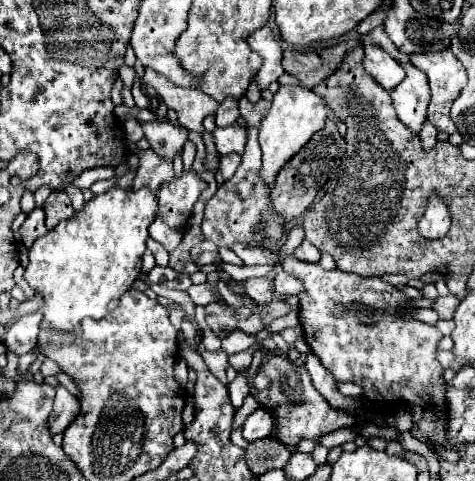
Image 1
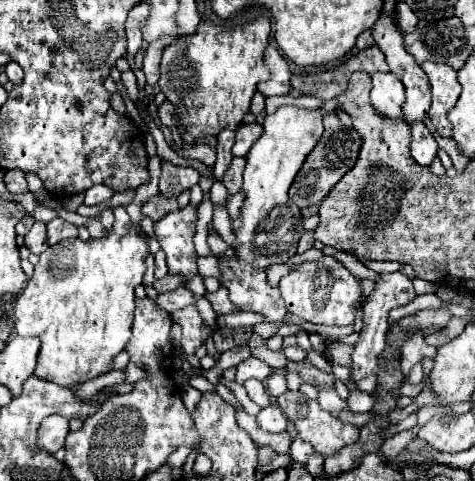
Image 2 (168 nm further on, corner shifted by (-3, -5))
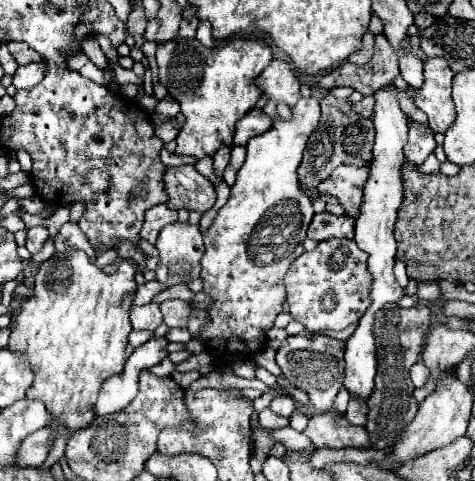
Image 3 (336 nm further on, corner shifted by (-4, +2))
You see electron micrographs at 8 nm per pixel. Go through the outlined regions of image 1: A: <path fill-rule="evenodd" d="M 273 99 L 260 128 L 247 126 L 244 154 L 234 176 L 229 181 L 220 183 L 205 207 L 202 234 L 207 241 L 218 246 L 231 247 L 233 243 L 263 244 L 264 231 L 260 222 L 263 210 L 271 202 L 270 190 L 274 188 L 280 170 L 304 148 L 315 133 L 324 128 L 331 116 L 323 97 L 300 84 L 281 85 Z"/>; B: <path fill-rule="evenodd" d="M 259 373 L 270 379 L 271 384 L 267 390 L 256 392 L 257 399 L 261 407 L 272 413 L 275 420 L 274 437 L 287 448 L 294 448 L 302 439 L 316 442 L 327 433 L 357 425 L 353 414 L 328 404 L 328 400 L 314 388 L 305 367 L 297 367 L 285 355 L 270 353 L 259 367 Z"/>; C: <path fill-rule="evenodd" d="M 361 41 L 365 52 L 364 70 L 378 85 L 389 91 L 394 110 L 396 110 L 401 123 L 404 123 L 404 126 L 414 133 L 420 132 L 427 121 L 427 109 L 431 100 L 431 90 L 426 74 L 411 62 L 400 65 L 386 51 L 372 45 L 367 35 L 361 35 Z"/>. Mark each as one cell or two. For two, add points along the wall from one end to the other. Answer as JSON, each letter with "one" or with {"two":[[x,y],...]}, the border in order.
{"A":{"two":[[259,129],[257,143],[261,150],[261,164],[258,175],[269,190]]},"B":"one","C":{"two":[[401,65],[405,76],[389,91]]}}

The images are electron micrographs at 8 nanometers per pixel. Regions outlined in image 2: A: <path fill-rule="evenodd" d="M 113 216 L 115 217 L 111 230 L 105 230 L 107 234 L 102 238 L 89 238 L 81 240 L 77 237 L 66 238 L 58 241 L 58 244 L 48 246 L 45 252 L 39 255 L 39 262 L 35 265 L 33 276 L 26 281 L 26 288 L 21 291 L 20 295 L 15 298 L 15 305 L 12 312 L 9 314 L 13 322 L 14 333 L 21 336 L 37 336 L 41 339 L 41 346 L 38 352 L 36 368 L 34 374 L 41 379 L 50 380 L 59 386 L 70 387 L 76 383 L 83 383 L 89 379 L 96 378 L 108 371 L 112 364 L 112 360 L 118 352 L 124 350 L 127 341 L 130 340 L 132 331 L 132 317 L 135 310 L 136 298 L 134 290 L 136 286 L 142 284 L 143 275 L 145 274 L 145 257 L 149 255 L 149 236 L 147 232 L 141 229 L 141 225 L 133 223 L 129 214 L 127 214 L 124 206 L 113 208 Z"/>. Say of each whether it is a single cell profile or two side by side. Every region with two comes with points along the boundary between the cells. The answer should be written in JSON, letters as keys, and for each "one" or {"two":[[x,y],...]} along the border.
{"A":"one"}

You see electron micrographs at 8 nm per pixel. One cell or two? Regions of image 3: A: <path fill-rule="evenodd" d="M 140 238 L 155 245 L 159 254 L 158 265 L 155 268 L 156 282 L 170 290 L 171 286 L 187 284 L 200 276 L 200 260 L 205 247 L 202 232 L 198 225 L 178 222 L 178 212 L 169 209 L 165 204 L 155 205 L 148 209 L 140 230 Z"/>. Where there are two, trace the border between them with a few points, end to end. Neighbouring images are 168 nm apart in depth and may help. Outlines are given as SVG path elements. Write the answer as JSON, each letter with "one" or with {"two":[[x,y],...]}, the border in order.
{"A":{"two":[[177,222],[168,224],[157,236],[155,244]]}}

